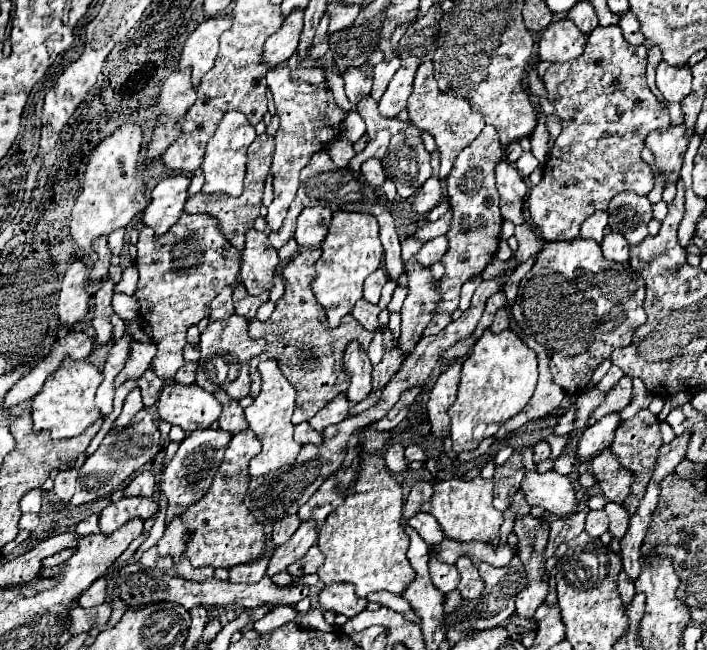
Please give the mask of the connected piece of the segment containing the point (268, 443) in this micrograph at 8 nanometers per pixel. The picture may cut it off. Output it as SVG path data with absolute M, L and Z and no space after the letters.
M263 360L259 362L259 373L263 378L261 394L253 400L251 406L245 408L245 416L249 422L249 428L255 432L255 436L261 440L261 452L249 462L249 474L251 476L263 476L267 472L275 472L285 464L293 464L297 454L301 452L301 444L293 440L293 424L291 416L295 410L295 398L297 390L295 386L283 376L277 360Z

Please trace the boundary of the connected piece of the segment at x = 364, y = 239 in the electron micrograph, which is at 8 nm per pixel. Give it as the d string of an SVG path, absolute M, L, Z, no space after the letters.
M337 210L333 214L329 232L321 242L321 258L313 264L315 276L311 282L311 290L317 302L325 308L327 320L331 328L337 328L341 318L351 312L357 300L363 298L363 282L365 278L381 266L383 246L379 242L379 226L377 218L371 214Z

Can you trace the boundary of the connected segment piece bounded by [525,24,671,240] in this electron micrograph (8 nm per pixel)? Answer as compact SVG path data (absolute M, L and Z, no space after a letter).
M597 26L589 36L585 50L579 58L565 64L551 64L545 72L547 98L555 106L555 114L563 120L563 132L557 136L547 162L543 166L543 180L529 190L527 212L531 224L543 240L575 240L579 238L581 224L597 210L607 210L611 198L617 192L631 190L635 194L649 194L655 176L651 166L641 158L645 138L649 132L665 132L669 124L669 112L661 100L653 96L645 82L647 48L631 46L619 26Z

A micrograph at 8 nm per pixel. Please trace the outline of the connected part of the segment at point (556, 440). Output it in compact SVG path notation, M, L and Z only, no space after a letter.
M551 434L546 438L546 441L551 446L549 459L556 459L561 454L565 444L567 443L567 434L565 434L565 436L555 436L554 434Z

